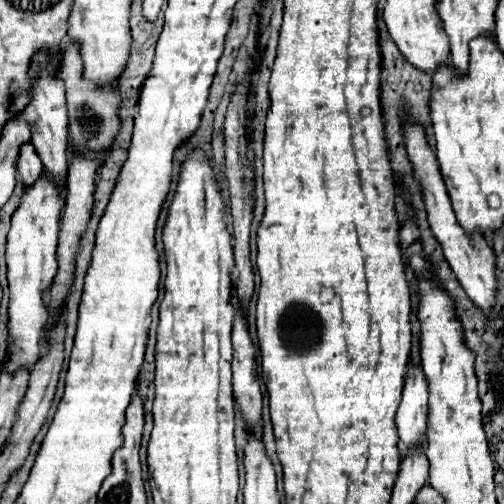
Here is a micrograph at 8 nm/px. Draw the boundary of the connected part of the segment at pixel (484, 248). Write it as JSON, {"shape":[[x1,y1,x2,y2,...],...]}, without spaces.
{"shape":[[407,122,405,126,405,142,407,142,407,152,409,152,409,160,415,168,415,178,419,180,423,194,425,194,425,206,427,206,427,218,431,224,431,230,435,234,435,238,439,240,443,254,451,266,451,270,455,272,457,280,461,282,463,290,467,292,467,296,471,298,471,302,483,312,489,314,495,306,495,294,497,294,497,278,495,278,495,252,491,250,491,246,487,244,487,240,475,232,475,234,467,234,455,218,445,182,441,178,441,172,437,168,437,158,435,152,431,150,429,142,427,142,427,134,423,130,423,126,415,124,415,122]]}

